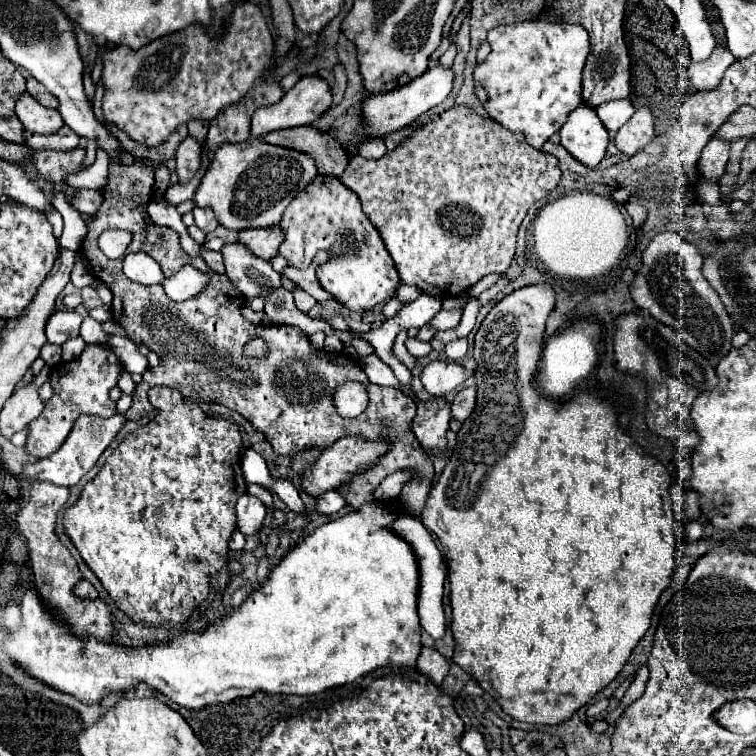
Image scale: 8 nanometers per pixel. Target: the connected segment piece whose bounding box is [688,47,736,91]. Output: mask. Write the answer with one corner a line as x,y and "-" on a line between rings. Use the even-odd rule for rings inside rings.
716,47
714,53
702,61
702,63
692,63
688,67
688,77
692,81
692,85
698,91
706,91
706,89
716,89
720,85
720,79
724,75
724,71
734,63
736,59
732,57
732,53
726,47

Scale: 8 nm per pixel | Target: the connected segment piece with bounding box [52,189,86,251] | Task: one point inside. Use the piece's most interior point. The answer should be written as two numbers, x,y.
74,227

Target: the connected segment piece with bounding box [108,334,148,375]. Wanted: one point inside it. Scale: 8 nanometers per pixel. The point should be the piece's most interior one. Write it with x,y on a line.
128,354

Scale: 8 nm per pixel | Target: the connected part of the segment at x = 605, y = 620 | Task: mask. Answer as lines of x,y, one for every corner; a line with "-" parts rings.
548,283
528,285
512,291
482,321
474,337
474,359
478,363
474,375
478,383
478,401
474,413
464,421
458,431
458,443
452,455
432,485
426,509
420,517
424,527
432,531
442,547
448,561
448,581
450,581
450,607
452,607
452,637
454,637
454,661
468,671
478,685
496,697
498,705
506,715
526,723
538,725
558,725
570,719
580,707
608,687
628,661
632,649
644,637
650,627
650,617
654,605
658,603
662,591
670,585
676,567
676,537
672,531
674,511
670,499
672,477
668,469
644,455
644,451
630,439
616,423
616,411
608,401
602,401
590,393
580,393
570,401
550,401
542,397
536,389
536,363
542,353
544,327
550,311
554,309
554,289

